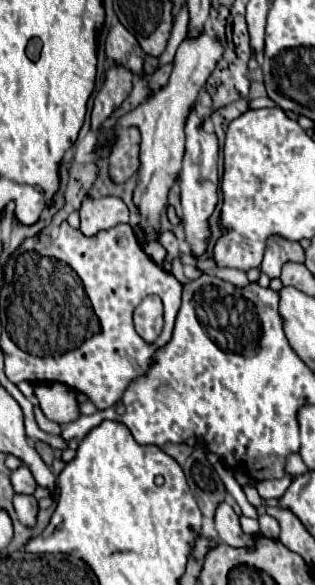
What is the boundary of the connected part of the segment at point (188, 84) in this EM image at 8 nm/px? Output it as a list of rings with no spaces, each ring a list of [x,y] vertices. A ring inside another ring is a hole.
[[[202,33],[198,39],[184,39],[174,57],[174,71],[170,81],[166,83],[160,93],[152,95],[146,103],[138,105],[134,111],[124,115],[118,123],[132,123],[140,129],[142,145],[140,145],[140,171],[138,171],[138,185],[134,189],[134,205],[140,211],[140,223],[134,227],[134,233],[144,233],[144,239],[138,239],[140,245],[150,241],[158,241],[162,235],[160,229],[160,215],[168,203],[168,191],[174,185],[184,157],[184,121],[190,113],[192,105],[196,103],[198,89],[206,83],[208,75],[212,73],[216,61],[222,57],[222,45]]]

